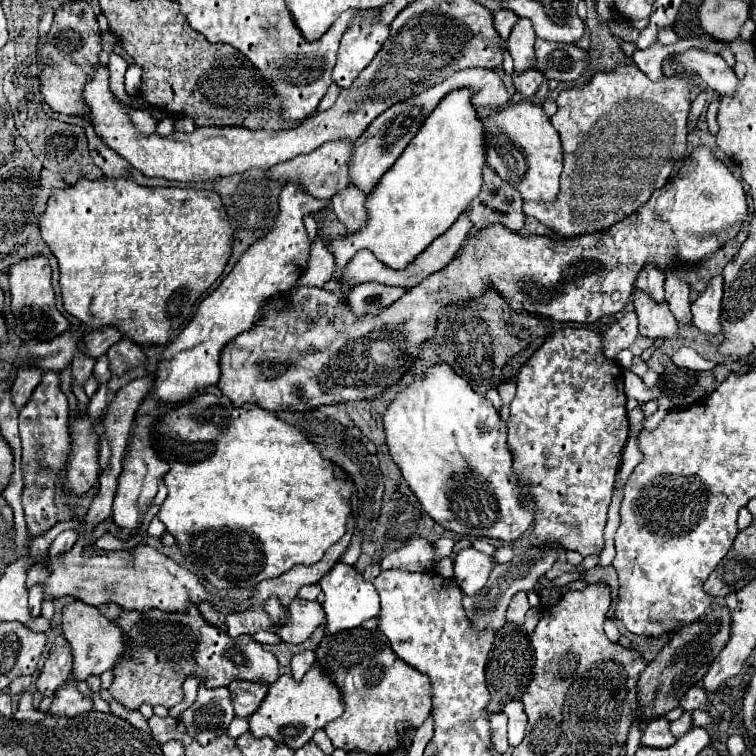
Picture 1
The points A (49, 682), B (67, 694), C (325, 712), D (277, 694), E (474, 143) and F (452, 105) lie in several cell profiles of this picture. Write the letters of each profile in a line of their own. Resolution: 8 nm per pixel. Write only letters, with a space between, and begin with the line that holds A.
A
B
C D
E F

